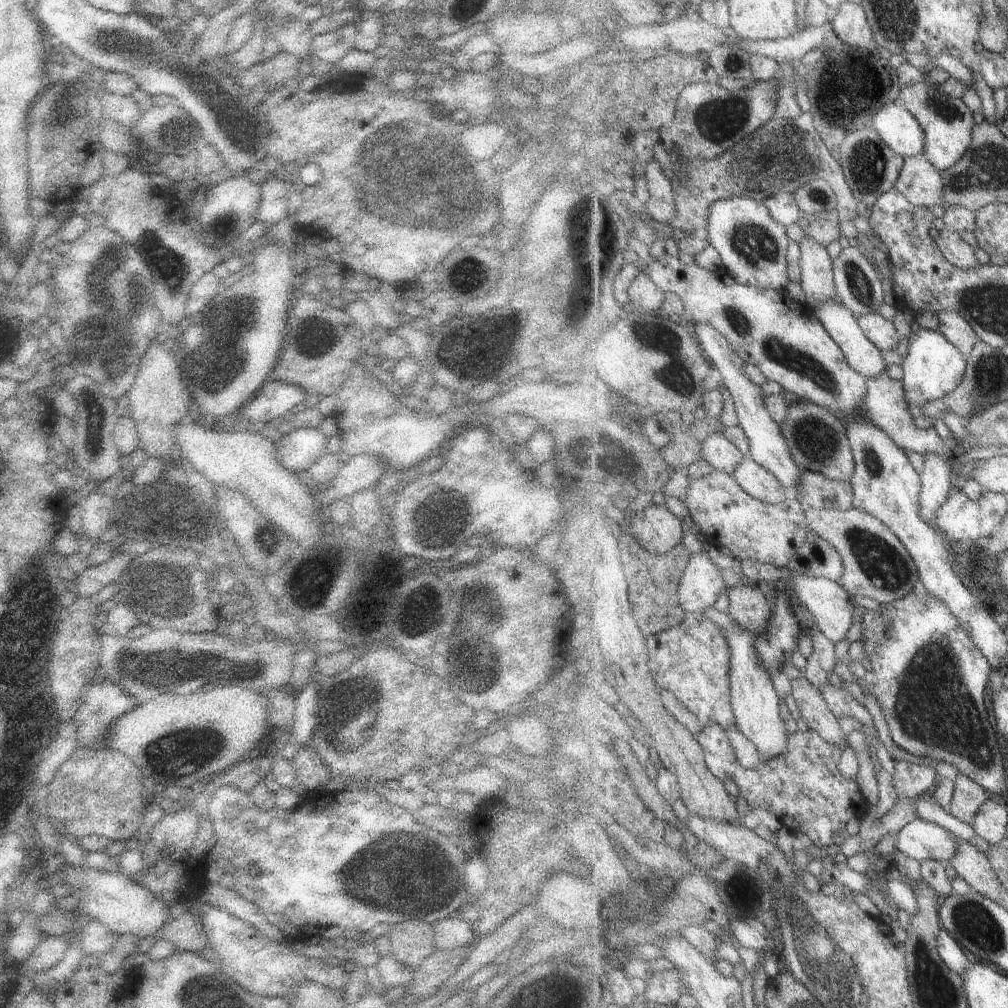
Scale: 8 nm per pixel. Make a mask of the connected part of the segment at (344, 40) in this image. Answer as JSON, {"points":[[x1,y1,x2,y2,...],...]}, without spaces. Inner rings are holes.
{"points":[[356,23,336,31,316,35,312,39,313,58,329,63,338,63,355,49,358,27]]}

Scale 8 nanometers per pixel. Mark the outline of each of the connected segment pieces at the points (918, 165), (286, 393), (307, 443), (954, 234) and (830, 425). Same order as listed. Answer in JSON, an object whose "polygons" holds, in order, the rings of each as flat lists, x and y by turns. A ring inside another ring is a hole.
{"polygons":[[[924,155,905,159,904,168,896,183,898,190,901,190,913,205,919,207,940,205,946,190,943,171]],[[266,381,256,396,236,414,233,423,238,420,270,423,278,416,287,416,303,404,308,396,298,385,284,381]],[[304,427,295,428,274,444,278,462,305,478,306,471,329,451,328,442,321,428]],[[946,227,940,231,939,238,936,240,948,260,955,263,956,266,968,270,977,269,983,265,978,260,976,248,960,236,960,231]],[[796,401,789,405,788,418,783,422,783,433,792,454,806,471,824,473,839,481,850,481,857,469,855,451,851,445,848,426,830,409,818,403]]]}

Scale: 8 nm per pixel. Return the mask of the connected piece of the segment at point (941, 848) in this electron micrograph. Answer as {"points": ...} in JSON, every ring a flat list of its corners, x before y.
{"points":[[923,817,898,831,897,839,898,851,922,862,936,859,948,864,959,849,959,841,951,830]]}

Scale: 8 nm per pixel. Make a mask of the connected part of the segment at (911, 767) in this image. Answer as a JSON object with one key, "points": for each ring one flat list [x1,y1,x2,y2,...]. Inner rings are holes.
{"points":[[912,760,897,763,894,775,898,792,913,799,927,794,939,778,935,763,924,766,921,762,914,763]]}

